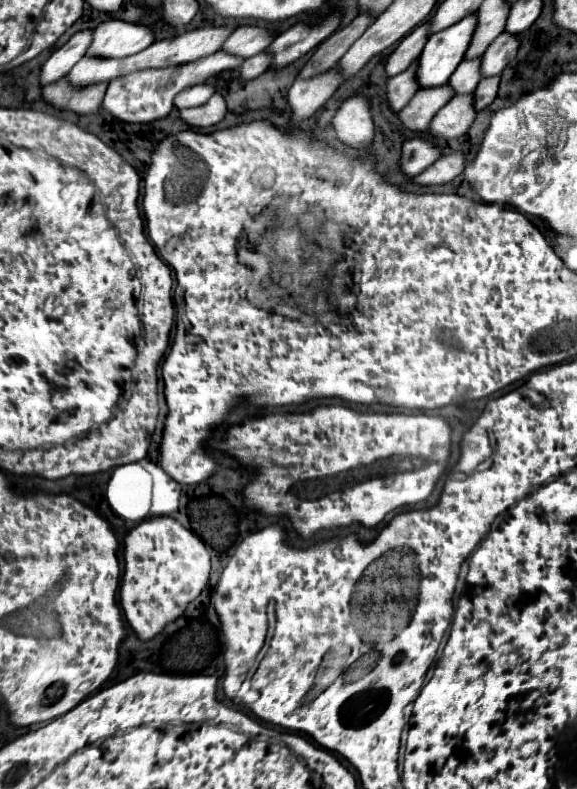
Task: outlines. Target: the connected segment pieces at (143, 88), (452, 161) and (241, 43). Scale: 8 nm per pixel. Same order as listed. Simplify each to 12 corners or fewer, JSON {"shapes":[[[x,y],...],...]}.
{"shapes":[[[221,51],[109,83],[103,107],[125,123],[153,123],[181,91],[237,69]],[[461,153],[439,157],[413,179],[415,185],[445,185],[465,169]],[[239,27],[221,51],[249,59],[273,41],[267,29]]]}

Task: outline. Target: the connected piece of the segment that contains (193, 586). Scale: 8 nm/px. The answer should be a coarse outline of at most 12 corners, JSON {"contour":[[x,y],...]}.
{"contour":[[171,517],[123,539],[119,599],[141,641],[199,597],[211,547]]}

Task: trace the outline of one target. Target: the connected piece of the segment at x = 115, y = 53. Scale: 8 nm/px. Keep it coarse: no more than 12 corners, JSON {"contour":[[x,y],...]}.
{"contour":[[109,19],[85,57],[121,59],[153,43],[145,25]]}

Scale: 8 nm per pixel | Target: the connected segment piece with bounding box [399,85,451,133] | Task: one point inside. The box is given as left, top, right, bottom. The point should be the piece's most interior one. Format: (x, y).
(416, 117)

